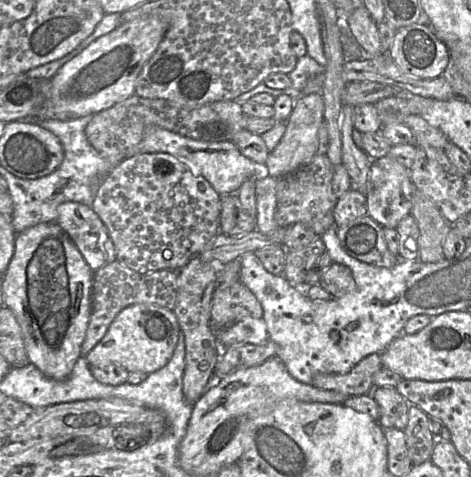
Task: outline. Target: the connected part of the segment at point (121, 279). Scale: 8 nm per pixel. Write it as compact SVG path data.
M115 259L94 271L91 315L81 347L81 356L85 357L97 345L116 316L124 308L137 303L147 303L173 310L176 304L177 291L178 273L176 270L162 269L140 273Z

